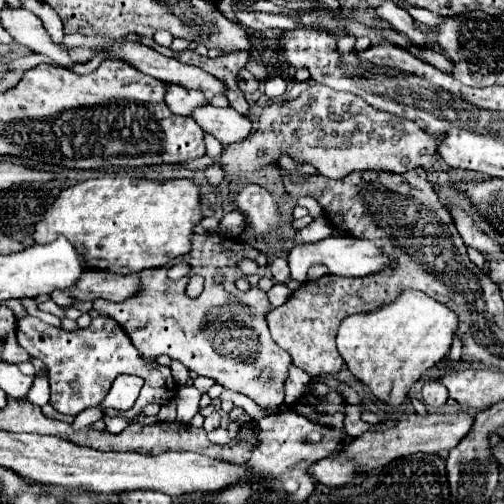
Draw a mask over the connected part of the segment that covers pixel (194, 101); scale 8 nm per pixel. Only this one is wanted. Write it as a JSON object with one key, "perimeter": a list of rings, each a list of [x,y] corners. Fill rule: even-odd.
{"perimeter":[[[167,83],[165,103],[175,115],[189,115],[197,105],[203,105],[207,101],[201,91],[193,91],[193,89],[185,89],[181,85]]]}

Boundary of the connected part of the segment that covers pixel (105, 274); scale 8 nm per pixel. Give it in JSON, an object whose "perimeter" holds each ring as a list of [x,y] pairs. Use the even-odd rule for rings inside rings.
{"perimeter":[[[89,269],[81,281],[77,281],[77,289],[69,289],[69,293],[51,293],[51,299],[59,307],[69,307],[73,299],[93,301],[93,299],[109,299],[113,303],[127,301],[141,291],[141,279],[137,273],[117,275],[111,271]]]}

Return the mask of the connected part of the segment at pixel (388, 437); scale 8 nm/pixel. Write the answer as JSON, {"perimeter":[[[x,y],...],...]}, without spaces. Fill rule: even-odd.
{"perimeter":[[[401,413],[397,419],[397,425],[385,431],[369,431],[363,433],[361,437],[349,441],[345,447],[345,457],[325,457],[309,467],[309,473],[317,477],[317,481],[325,485],[345,485],[353,473],[361,473],[361,469],[377,469],[381,465],[387,465],[389,461],[397,457],[405,457],[409,453],[447,453],[453,449],[473,427],[475,415],[471,413],[429,413],[429,415],[419,415],[419,413]]]}

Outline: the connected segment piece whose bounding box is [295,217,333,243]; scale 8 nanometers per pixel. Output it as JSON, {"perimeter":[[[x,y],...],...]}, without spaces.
{"perimeter":[[[317,217],[309,227],[305,227],[305,231],[301,231],[301,235],[295,235],[295,243],[313,243],[319,241],[321,237],[329,237],[331,233],[333,229],[325,221],[325,217]]]}

